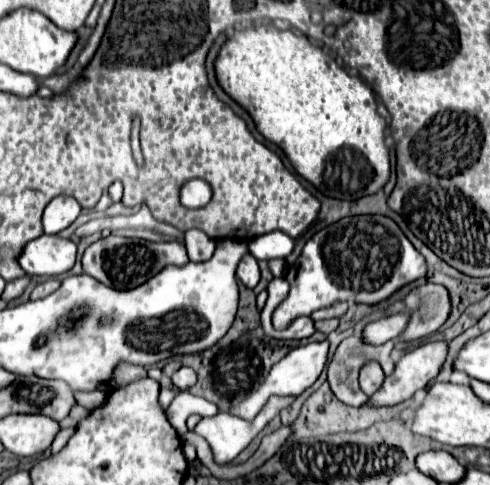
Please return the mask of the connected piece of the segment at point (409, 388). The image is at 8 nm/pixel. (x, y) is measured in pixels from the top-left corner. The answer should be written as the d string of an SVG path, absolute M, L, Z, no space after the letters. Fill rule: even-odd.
M434 340L424 342L396 362L396 370L386 376L382 388L370 398L376 406L394 406L414 396L416 390L424 388L430 380L434 380L448 356L448 342Z

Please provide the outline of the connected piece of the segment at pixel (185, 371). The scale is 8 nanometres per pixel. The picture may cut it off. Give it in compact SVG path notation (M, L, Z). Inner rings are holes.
M182 366L182 368L180 368L178 372L174 372L174 376L172 376L172 382L174 382L180 390L192 388L192 386L196 384L196 380L198 380L196 372L194 372L192 368L188 368L188 366Z

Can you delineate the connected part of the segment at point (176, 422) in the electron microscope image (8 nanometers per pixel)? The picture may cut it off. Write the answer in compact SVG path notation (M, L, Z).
M179 392L165 413L168 421L179 435L188 431L186 420L191 413L201 414L201 416L214 416L218 413L217 406L204 398L196 397L188 392Z

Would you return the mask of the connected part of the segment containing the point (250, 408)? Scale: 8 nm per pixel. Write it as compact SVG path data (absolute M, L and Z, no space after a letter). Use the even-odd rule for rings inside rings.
M328 340L308 342L304 346L298 346L298 348L290 350L280 362L276 362L272 366L272 370L266 376L264 384L258 390L254 390L244 402L240 402L236 408L232 408L232 414L240 416L240 418L246 418L246 420L252 420L262 410L262 406L268 402L268 398L272 394L278 394L278 396L290 396L290 394L298 396L298 394L302 394L310 384L314 384L318 380L320 372L326 366L326 360L328 360Z

